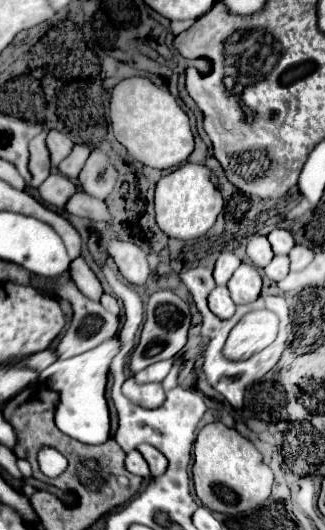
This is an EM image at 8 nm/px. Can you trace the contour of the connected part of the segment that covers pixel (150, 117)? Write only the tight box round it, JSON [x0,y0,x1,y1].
[109,76,195,168]

